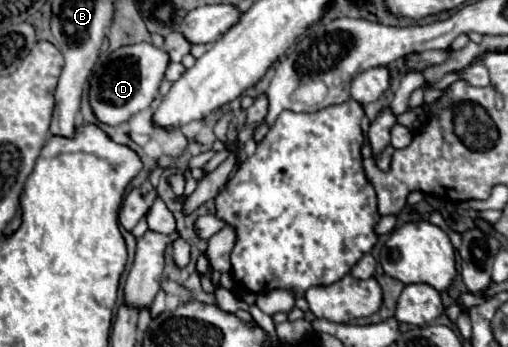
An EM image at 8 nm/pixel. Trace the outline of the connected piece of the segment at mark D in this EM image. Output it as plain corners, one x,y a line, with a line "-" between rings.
151,43
127,45
113,51
109,59
95,69
95,75
91,79
89,101
97,119
107,125
119,125
129,121
135,113
147,109
159,91
167,65
169,65
167,51
157,49

